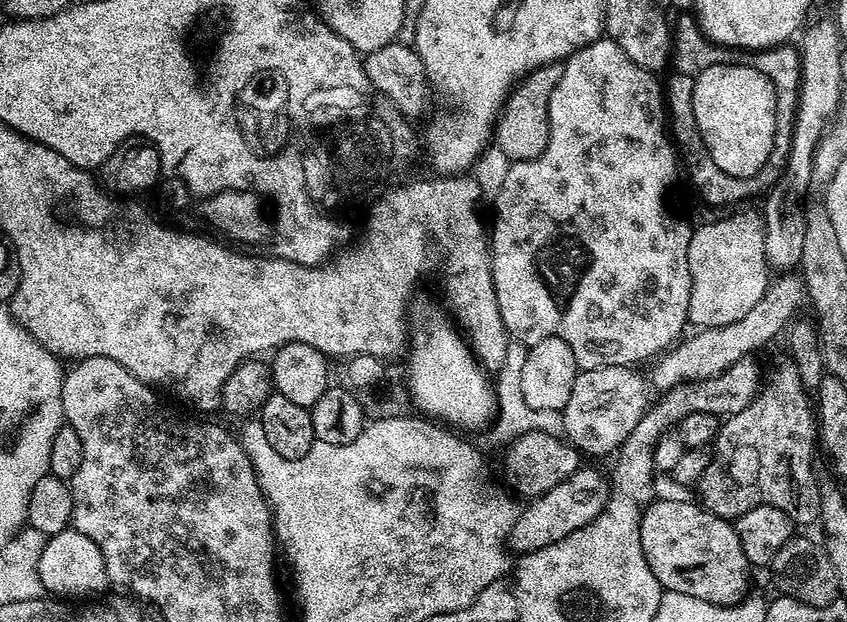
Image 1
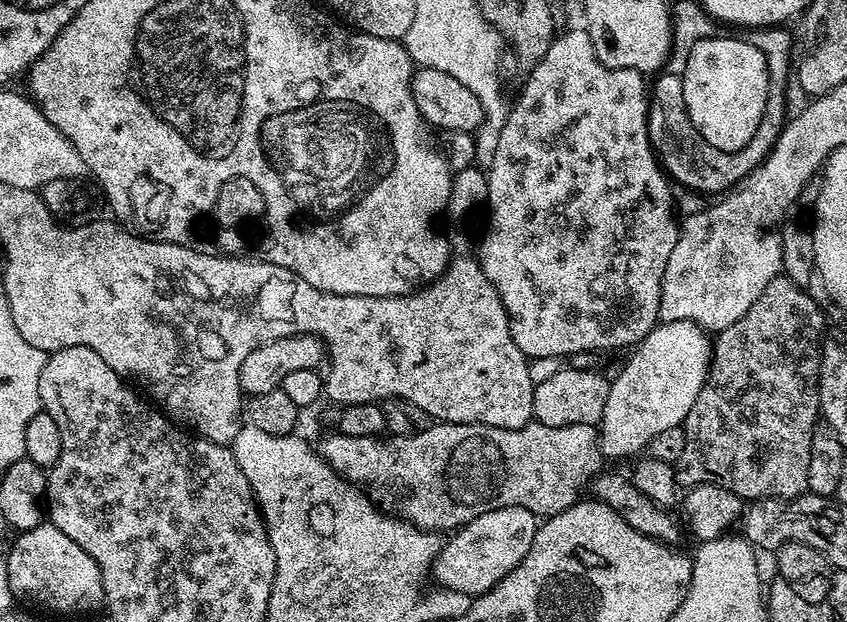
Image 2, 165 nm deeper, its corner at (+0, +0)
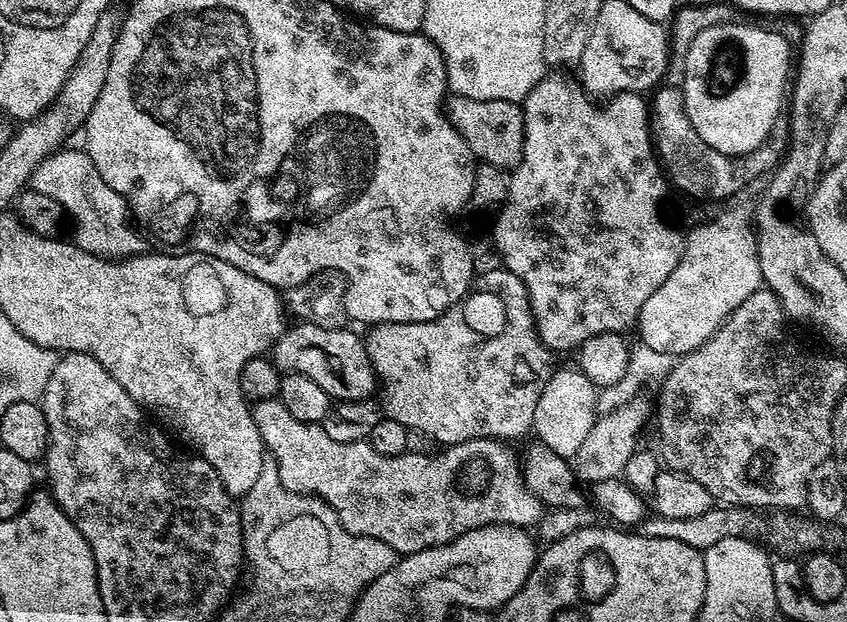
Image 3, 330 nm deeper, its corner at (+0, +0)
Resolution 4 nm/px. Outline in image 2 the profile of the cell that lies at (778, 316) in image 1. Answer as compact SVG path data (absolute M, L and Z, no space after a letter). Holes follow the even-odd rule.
M675 320L656 325L644 340L633 349L628 362L618 376L609 383L606 408L599 423L600 448L603 457L624 458L647 447L649 441L660 433L683 425L690 406L698 398L698 391L705 384L712 361L712 340L696 323L689 320Z

